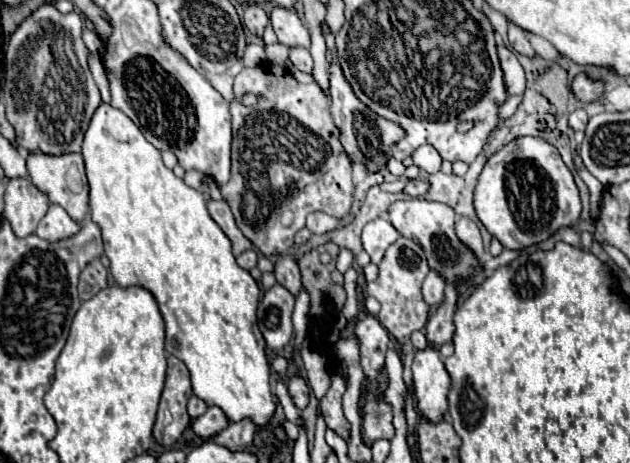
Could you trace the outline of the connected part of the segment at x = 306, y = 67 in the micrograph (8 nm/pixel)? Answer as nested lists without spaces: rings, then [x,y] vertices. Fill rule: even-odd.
[[[291,47],[289,49],[289,59],[297,69],[301,69],[305,73],[311,73],[313,59],[311,59],[311,53],[305,47]]]

